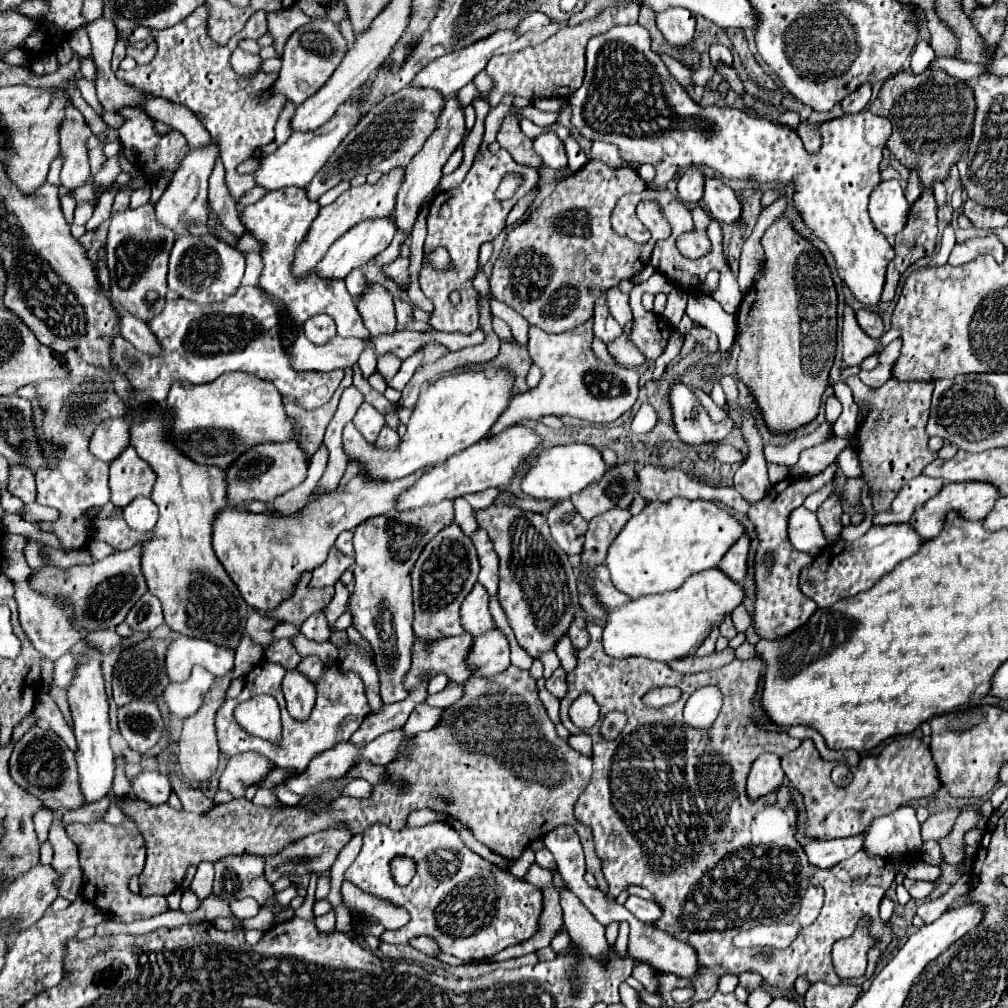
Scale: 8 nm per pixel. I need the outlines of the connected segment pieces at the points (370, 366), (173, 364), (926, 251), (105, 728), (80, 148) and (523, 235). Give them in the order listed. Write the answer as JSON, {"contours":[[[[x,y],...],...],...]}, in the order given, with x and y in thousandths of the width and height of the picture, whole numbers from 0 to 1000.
{"contours":[[[[366,344],[366,346],[362,346],[360,352],[356,354],[356,364],[358,364],[360,376],[366,376],[366,372],[372,368],[372,362],[374,362],[374,354],[372,354],[372,348]]],[[[237,285],[223,299],[207,303],[182,295],[166,299],[164,309],[148,320],[150,328],[162,342],[162,350],[158,354],[136,348],[132,354],[118,358],[114,350],[124,350],[128,342],[120,334],[114,334],[112,360],[128,374],[132,386],[136,388],[130,402],[140,398],[162,400],[170,380],[176,376],[184,376],[188,380],[207,380],[225,368],[243,368],[273,380],[277,390],[281,394],[289,394],[295,404],[314,406],[322,402],[336,384],[340,368],[332,366],[328,370],[316,370],[291,366],[291,356],[279,334],[279,313],[281,309],[271,301],[269,293],[255,285]]],[[[916,191],[906,201],[898,227],[888,235],[888,257],[880,265],[880,277],[878,277],[878,285],[876,285],[876,291],[874,291],[874,299],[884,299],[886,297],[894,271],[904,261],[908,261],[910,257],[914,257],[918,253],[924,253],[926,247],[928,247],[928,243],[930,243],[930,201],[926,197],[926,191]]],[[[84,642],[84,652],[80,654],[74,674],[68,682],[68,699],[72,707],[72,725],[76,731],[76,765],[78,765],[78,781],[84,791],[84,797],[94,797],[102,793],[112,777],[112,745],[108,739],[108,697],[102,682],[102,670],[100,670],[100,652],[94,644]]],[[[68,100],[64,104],[64,118],[59,124],[59,138],[61,138],[61,182],[63,186],[76,188],[88,180],[88,150],[86,138],[92,134],[90,126],[86,124],[80,110]]],[[[584,160],[570,174],[555,180],[551,189],[503,231],[497,253],[493,255],[485,277],[489,293],[511,307],[515,313],[519,313],[527,322],[533,322],[543,330],[559,330],[572,324],[574,320],[580,320],[580,316],[588,313],[588,303],[596,295],[596,291],[604,285],[612,285],[620,277],[628,277],[634,269],[638,269],[644,261],[650,239],[664,235],[664,221],[660,221],[652,201],[648,199],[636,199],[631,206],[633,216],[646,229],[646,237],[642,241],[628,241],[610,233],[610,229],[606,227],[604,213],[610,201],[620,191],[634,191],[640,186],[642,184],[632,170],[622,166],[606,168],[596,160]]]]}

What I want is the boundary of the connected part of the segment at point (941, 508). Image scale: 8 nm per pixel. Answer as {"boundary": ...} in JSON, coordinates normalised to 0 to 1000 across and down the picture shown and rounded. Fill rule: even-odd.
{"boundary":[[[957,477],[957,479],[938,479],[938,483],[926,493],[922,495],[914,505],[908,507],[904,521],[908,523],[908,527],[916,533],[916,535],[926,535],[936,527],[938,521],[938,511],[947,505],[951,507],[955,513],[959,515],[977,515],[981,511],[981,507],[985,505],[987,497],[993,493],[991,485],[983,479],[973,479],[973,477]]]}

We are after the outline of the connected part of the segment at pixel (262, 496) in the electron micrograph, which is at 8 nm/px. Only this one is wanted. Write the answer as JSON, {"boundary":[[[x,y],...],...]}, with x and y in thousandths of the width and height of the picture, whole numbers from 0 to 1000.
{"boundary":[[[293,438],[255,441],[251,445],[243,447],[231,459],[231,463],[225,467],[227,497],[241,499],[241,497],[249,497],[249,495],[257,495],[257,497],[269,499],[273,493],[277,493],[283,487],[301,479],[305,473],[305,463],[307,463],[307,451],[301,449],[301,445]]]}

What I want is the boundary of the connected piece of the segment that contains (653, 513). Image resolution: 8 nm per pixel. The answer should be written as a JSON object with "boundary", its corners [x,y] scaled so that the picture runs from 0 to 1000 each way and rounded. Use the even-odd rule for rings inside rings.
{"boundary":[[[666,495],[664,499],[642,499],[638,507],[622,517],[618,527],[606,539],[602,563],[608,580],[626,590],[650,590],[674,584],[686,570],[711,563],[739,523],[707,497]]]}

